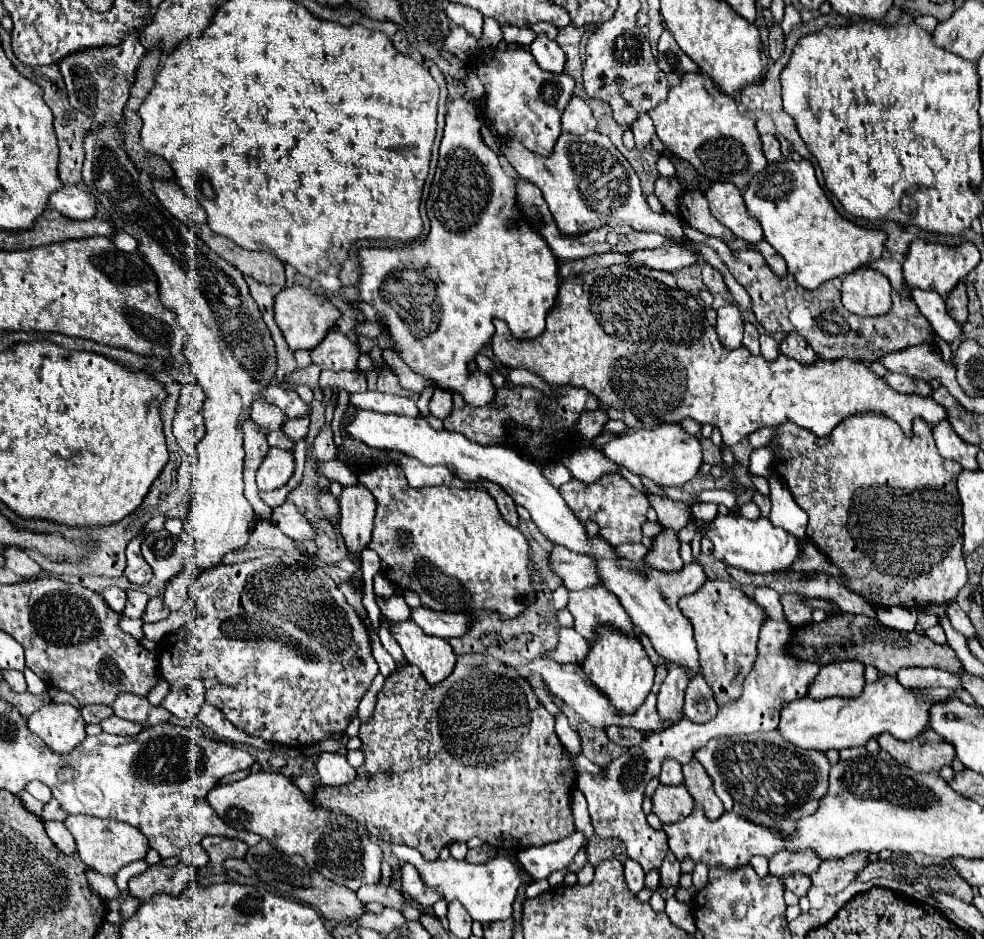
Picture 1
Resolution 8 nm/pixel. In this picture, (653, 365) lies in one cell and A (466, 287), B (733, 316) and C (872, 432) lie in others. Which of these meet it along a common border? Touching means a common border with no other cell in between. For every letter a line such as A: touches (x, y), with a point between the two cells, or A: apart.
A: touches (511, 332)
B: touches (718, 335)
C: touches (860, 413)

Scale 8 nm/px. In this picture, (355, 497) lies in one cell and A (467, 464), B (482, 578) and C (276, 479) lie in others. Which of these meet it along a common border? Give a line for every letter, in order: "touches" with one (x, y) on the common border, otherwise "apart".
A: apart
B: touches (375, 510)
C: apart

